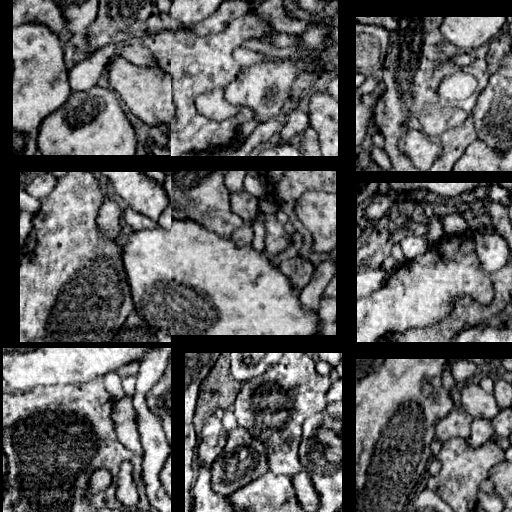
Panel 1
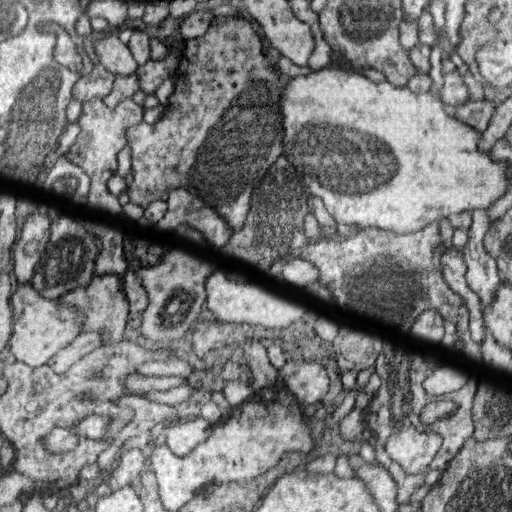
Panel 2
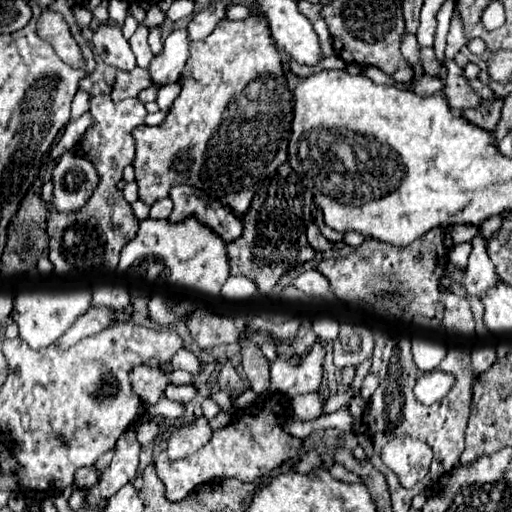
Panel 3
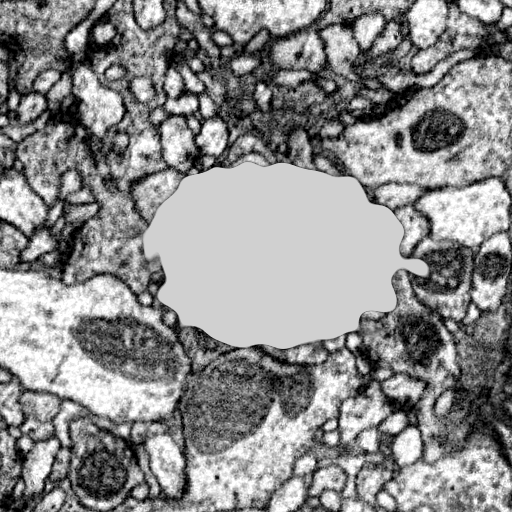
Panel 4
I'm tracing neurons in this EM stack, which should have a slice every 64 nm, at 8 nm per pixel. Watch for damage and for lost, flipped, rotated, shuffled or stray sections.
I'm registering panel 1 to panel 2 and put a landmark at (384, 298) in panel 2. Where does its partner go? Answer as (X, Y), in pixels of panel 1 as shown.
(53, 449)

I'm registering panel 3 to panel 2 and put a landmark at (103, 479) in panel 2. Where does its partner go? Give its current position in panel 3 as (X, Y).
(100, 481)

